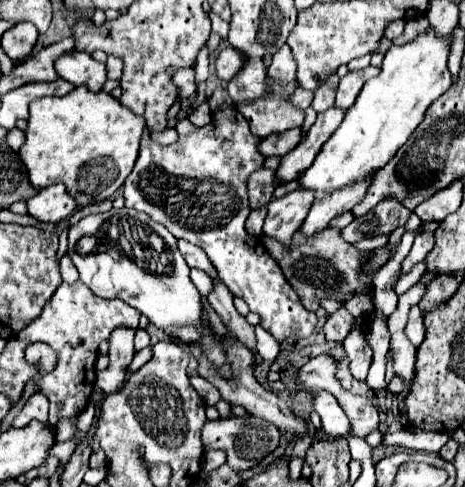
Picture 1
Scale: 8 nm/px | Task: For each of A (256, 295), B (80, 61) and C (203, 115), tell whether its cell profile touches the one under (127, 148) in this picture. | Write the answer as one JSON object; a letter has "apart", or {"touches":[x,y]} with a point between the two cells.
{"A":{"touches":[135,160]},"B":{"touches":[88,88]},"C":"apart"}

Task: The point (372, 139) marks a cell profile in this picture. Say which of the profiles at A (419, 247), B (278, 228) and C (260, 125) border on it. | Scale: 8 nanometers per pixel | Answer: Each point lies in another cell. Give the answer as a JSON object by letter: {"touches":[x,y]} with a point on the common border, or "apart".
{"A":"apart","B":{"touches":[307,190]},"C":"apart"}

